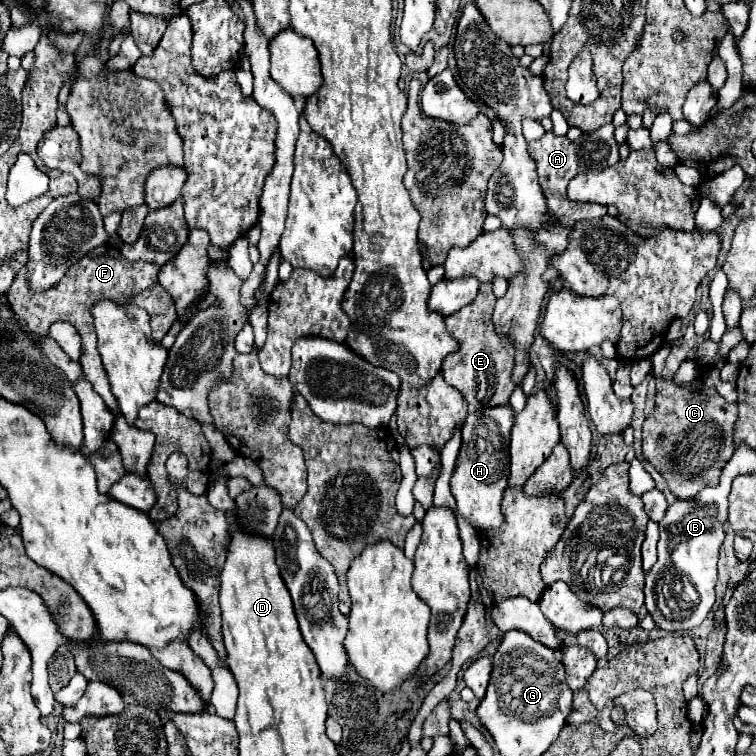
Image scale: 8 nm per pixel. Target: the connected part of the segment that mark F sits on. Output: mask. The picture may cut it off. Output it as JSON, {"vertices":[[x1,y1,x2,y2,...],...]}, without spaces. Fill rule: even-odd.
{"vertices":[[104,244,104,246,98,246,96,250,90,250,84,258,80,258,80,262,76,262,68,270,68,274,64,274,64,278,56,286,52,286,52,288,48,288,44,292,28,290,28,274,24,274,24,266,22,266,14,276,14,282,12,282,10,290,6,292,6,298,8,298,8,304,12,306,14,314,22,322,28,324,28,330,34,336,48,336,48,328,56,320,70,322,78,330,78,334,82,336,80,364,82,364,82,370,86,374,86,380,102,396,102,400,112,410,112,414,120,416,118,402,116,402,116,398,114,398,114,394,110,390,108,376,106,376,106,372,102,368,102,360,100,360,100,354,96,350,96,332,94,332,94,326,92,326,90,308,94,306,96,300,102,300,102,298,126,296,126,300,128,300,132,296,132,290,134,290,134,294,140,294,142,290,146,290,148,286,152,286,156,282,158,268,160,266,156,266,152,262,128,262,120,254,120,250,116,246]]}

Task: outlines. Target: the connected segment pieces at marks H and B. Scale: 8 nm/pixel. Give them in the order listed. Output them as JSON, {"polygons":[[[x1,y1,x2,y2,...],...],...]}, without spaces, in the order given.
{"polygons":[[[510,406,470,410,464,420,462,446,450,480,450,492,456,498,458,514,466,518,476,530,498,528,504,522,500,500,508,486,508,446,512,424,514,412]],[[742,446,742,452,736,452,736,460,730,460,722,472,720,484,704,488,694,500,676,500,672,506,668,506,666,516,660,520,660,540,658,540,658,562,652,566,650,572,662,572,662,566,674,564,674,570,684,574,694,586,700,597,700,602,696,606,696,614,692,614,686,620,680,622,670,622,662,624,662,614,656,608,656,594,654,594,654,584,656,580,650,578,644,588,646,596,646,610,654,618,656,626,668,632,684,632,692,626,698,626,704,618,708,616,716,600,715,586,718,576,717,563,722,542,724,542,724,524,728,518,728,496,731,491,732,480,738,474,744,474,744,464,748,458,754,456,754,450,750,446]]]}

